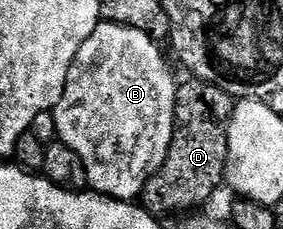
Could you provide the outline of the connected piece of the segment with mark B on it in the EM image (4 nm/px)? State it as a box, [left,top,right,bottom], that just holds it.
[51,21,178,202]

